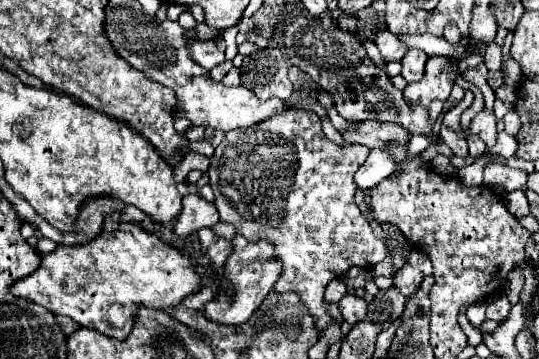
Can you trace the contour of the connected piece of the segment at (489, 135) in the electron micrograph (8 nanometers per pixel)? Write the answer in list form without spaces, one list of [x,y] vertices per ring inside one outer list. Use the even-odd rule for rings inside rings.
[[[481,111],[473,117],[471,121],[471,127],[469,131],[465,131],[469,135],[477,135],[485,141],[487,147],[493,147],[495,141],[497,141],[497,127],[495,127],[495,115],[493,113],[487,113],[487,111]]]

